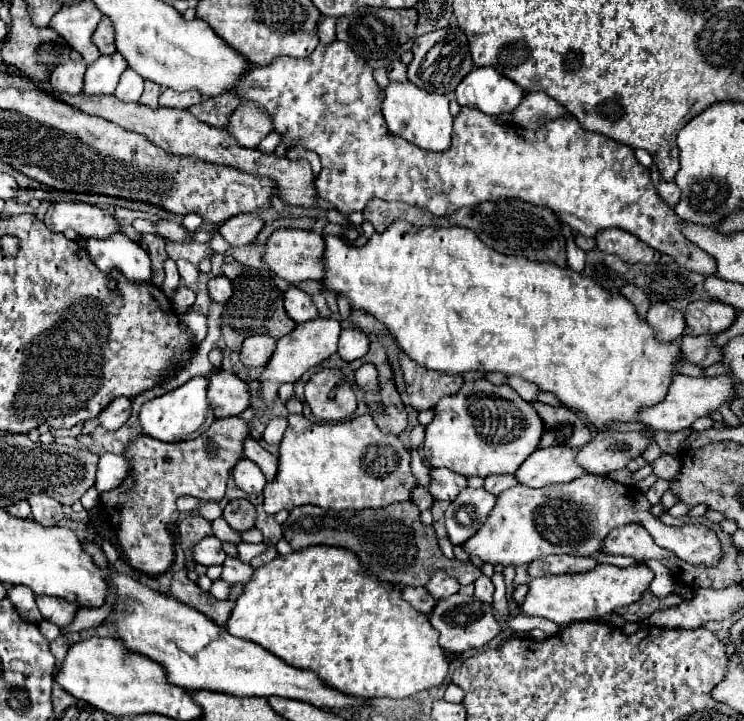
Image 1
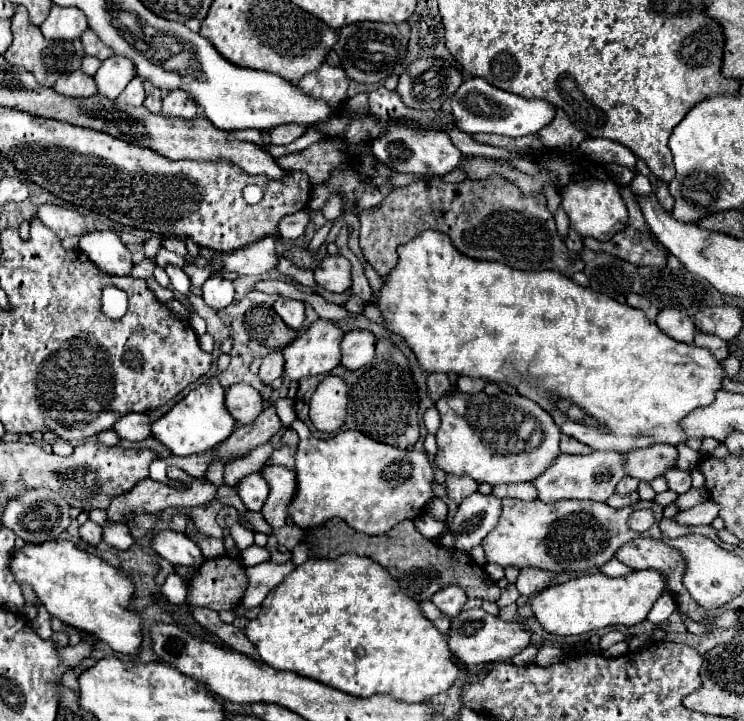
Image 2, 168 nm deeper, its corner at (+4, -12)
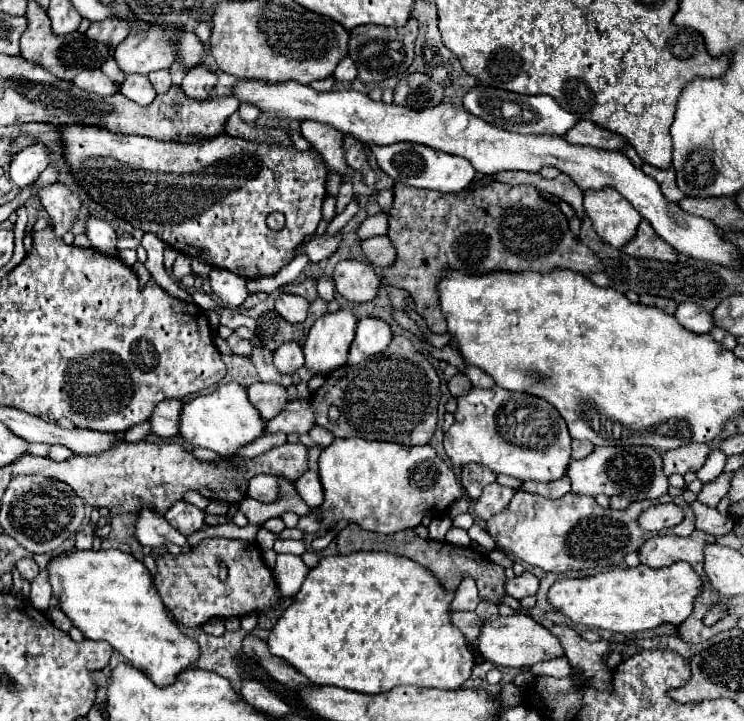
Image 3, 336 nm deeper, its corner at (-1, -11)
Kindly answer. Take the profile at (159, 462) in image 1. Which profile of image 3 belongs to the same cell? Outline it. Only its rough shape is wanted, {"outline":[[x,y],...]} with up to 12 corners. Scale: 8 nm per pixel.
{"outline":[[309,399],[289,401],[265,435],[303,435],[315,425]]}

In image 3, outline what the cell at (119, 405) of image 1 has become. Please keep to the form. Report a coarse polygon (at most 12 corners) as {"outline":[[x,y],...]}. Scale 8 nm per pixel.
{"outline":[[161,401],[149,417],[151,433],[177,435],[183,401]]}

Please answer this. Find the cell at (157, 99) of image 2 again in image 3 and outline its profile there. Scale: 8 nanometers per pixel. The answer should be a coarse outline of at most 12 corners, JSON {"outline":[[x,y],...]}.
{"outline":[[169,69],[149,75],[149,81],[157,95],[163,95],[171,87]]}

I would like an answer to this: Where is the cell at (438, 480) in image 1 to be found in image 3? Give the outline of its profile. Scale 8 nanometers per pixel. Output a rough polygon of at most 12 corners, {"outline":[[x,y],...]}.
{"outline":[[481,465],[463,467],[461,485],[471,501],[495,481]]}

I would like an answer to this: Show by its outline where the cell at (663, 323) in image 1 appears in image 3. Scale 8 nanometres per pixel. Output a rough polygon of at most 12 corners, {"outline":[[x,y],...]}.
{"outline":[[695,303],[675,311],[679,325],[693,333],[709,333],[713,317]]}

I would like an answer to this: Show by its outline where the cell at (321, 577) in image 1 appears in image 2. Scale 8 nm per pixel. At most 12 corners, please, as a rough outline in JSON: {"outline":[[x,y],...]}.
{"outline":[[358,554],[310,558],[246,636],[264,664],[428,702],[466,674]]}

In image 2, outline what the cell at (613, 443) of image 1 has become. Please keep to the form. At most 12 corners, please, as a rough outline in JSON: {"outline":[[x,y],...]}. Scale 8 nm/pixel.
{"outline":[[668,444],[626,454],[626,472],[652,482],[676,466]]}

